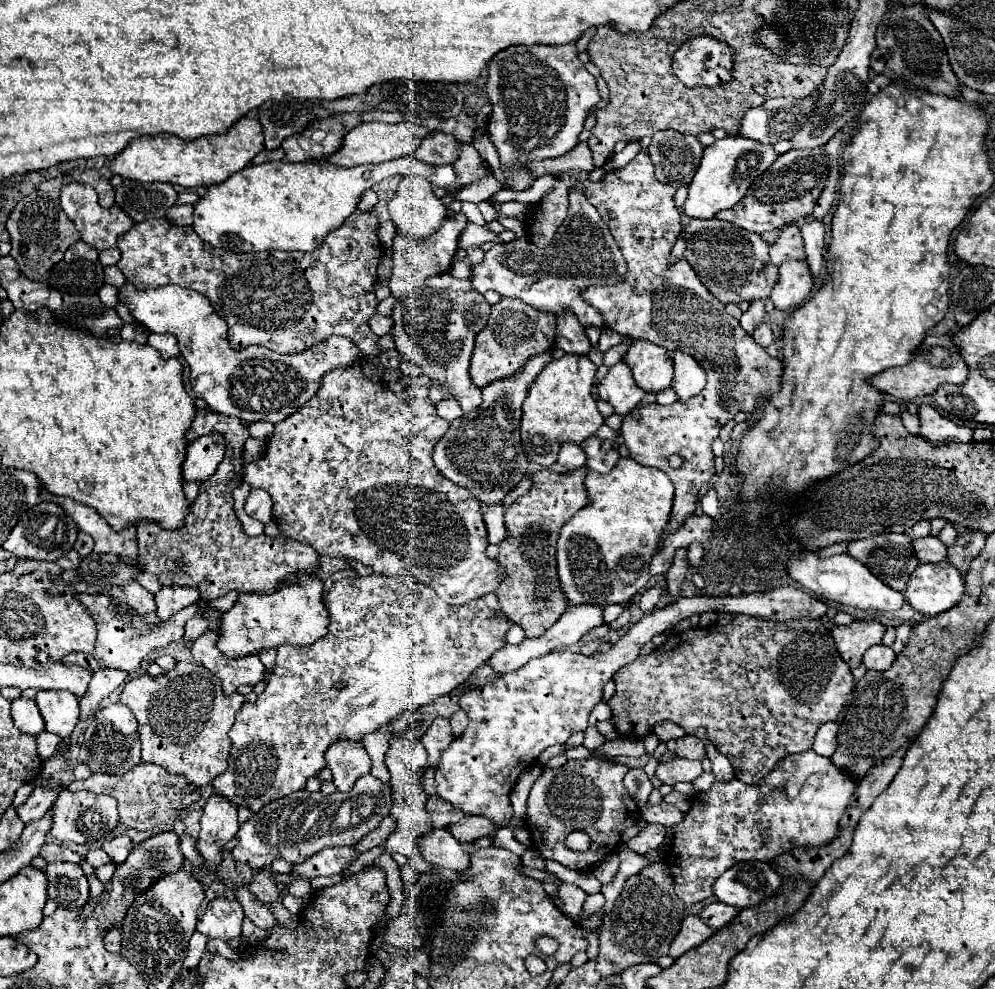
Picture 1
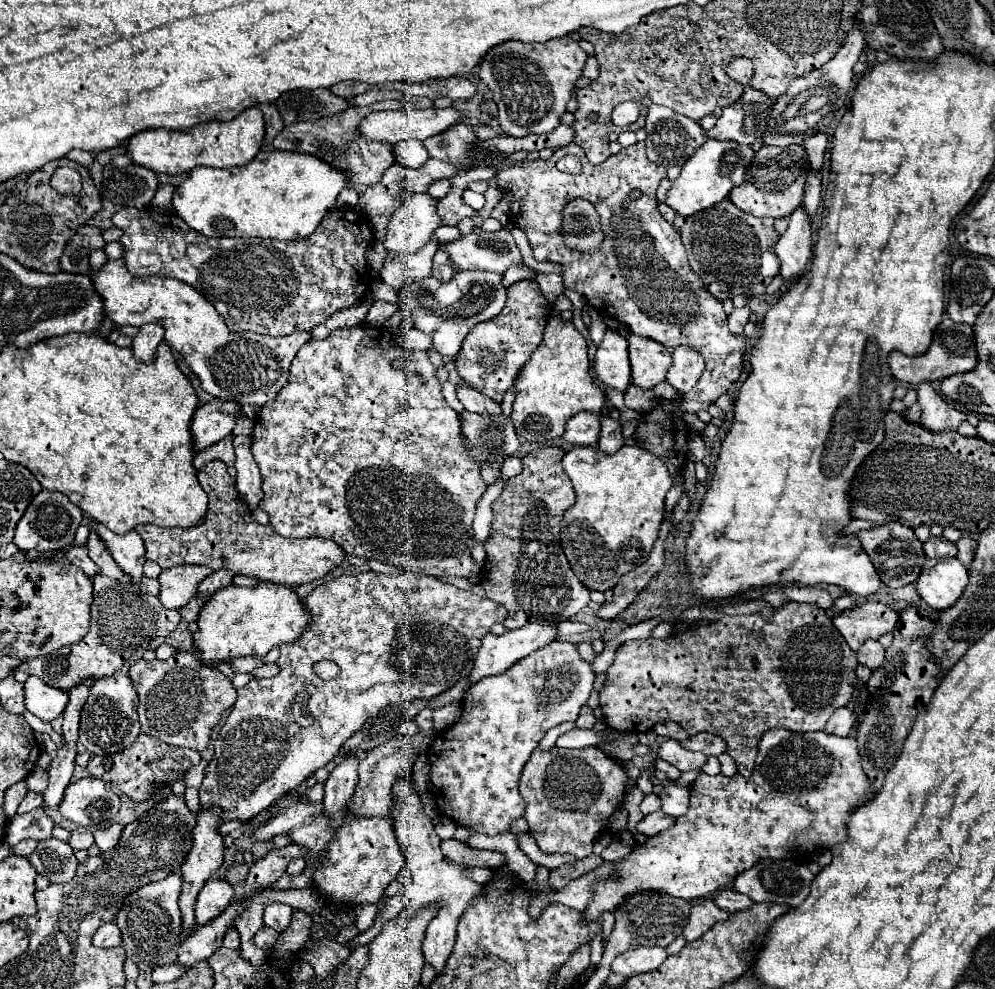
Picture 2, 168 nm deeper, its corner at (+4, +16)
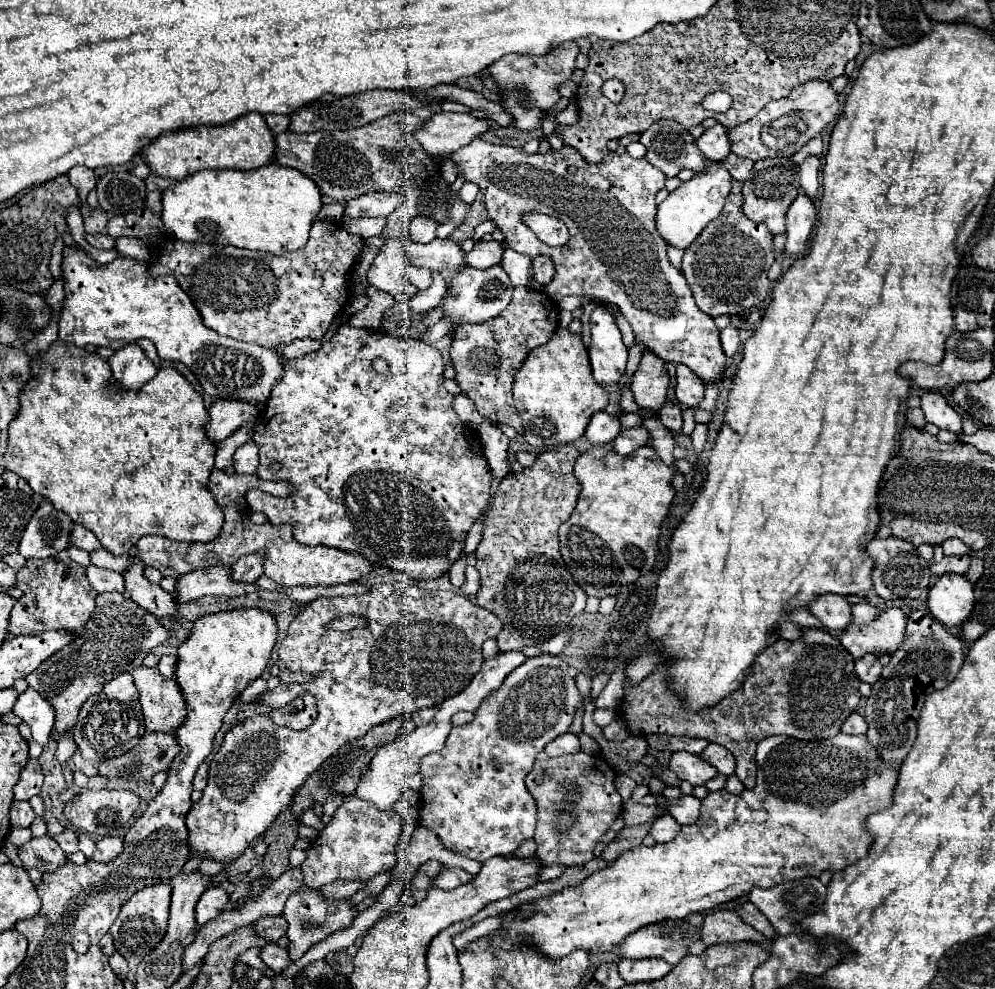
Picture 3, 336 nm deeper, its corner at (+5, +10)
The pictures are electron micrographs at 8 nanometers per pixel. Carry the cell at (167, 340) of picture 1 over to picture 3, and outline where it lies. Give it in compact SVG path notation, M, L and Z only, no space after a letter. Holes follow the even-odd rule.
M128 344L116 350L108 358L108 364L112 370L112 382L120 390L138 392L138 388L142 388L158 374L158 366L148 360L138 344Z

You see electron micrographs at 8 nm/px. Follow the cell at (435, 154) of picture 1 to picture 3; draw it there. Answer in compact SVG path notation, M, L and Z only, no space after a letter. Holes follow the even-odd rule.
M480 138L470 142L462 150L456 150L450 158L458 164L458 170L460 174L464 174L466 180L480 186L488 216L504 234L504 248L512 248L530 258L544 254L554 260L556 276L544 288L552 300L576 294L592 296L598 302L614 302L620 308L622 316L632 324L636 340L646 344L648 350L652 350L664 362L686 364L700 376L704 384L718 382L722 378L726 356L720 348L720 332L714 320L702 310L698 310L698 306L694 304L686 278L668 262L668 246L656 230L654 196L658 190L664 188L666 176L658 168L650 166L646 158L632 158L626 152L610 152L602 162L590 164L572 146L564 146L562 150L550 150L546 154L528 154L522 148L494 146ZM568 166L576 166L576 174L568 174ZM524 212L542 212L548 216L556 216L568 226L570 240L564 246L546 246L536 238L536 234L530 232L528 226L522 224L520 218Z

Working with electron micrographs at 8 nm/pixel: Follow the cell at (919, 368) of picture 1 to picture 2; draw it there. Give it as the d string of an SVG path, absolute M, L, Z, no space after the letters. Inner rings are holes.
M943 316L941 324L937 326L933 334L933 342L925 354L919 356L907 356L903 352L891 352L889 358L889 368L891 374L899 382L909 382L909 384L921 384L921 382L935 382L943 380L953 374L963 374L975 368L977 364L977 352L975 352L975 338L973 338L973 328L967 324L955 324L951 318Z

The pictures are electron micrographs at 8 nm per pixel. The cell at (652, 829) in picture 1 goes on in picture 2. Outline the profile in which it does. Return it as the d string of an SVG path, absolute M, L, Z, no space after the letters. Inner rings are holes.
M657 810L657 812L653 812L653 814L647 814L643 820L639 820L637 826L635 826L635 830L637 830L639 834L643 834L643 836L655 836L655 834L667 830L673 822L675 822L675 818L671 818L671 816L667 816L665 812Z

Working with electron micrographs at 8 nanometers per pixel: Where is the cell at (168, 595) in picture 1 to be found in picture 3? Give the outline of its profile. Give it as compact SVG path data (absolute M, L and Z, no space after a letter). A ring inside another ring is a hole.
M214 566L214 568L202 568L194 570L190 574L184 574L178 578L178 588L176 588L176 600L178 604L192 602L202 596L246 596L252 592L260 592L262 588L254 584L244 584L244 582L234 582L230 580L230 568L226 566Z

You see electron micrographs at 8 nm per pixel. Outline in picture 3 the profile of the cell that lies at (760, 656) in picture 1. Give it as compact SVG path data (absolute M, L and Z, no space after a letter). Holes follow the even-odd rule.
M804 628L804 636L798 642L778 640L768 646L756 658L754 670L744 686L714 708L704 708L700 712L686 710L666 682L666 666L662 664L658 664L638 686L630 686L628 680L624 682L626 712L622 718L628 724L630 734L688 736L720 744L736 756L736 776L746 788L754 788L756 784L754 752L760 740L776 734L800 740L836 736L842 722L856 710L862 698L858 692L860 680L854 674L854 658L840 646L838 638L818 628Z

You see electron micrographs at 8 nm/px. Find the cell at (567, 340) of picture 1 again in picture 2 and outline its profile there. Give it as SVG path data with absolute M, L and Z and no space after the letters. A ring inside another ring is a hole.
M539 274L535 280L537 280L537 284L541 286L543 296L547 298L547 302L549 302L551 308L553 308L555 300L557 300L557 298L563 294L563 290L565 290L563 278L561 278L559 274Z

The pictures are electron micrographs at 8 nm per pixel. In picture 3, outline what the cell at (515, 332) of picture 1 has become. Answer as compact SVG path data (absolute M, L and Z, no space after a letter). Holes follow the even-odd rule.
M516 286L514 298L498 318L480 324L466 324L454 328L450 358L456 370L456 382L468 398L474 400L478 412L484 418L490 418L494 424L508 424L518 434L524 434L522 420L514 408L512 400L512 382L514 374L522 366L528 352L536 346L542 346L558 328L558 304L540 290Z

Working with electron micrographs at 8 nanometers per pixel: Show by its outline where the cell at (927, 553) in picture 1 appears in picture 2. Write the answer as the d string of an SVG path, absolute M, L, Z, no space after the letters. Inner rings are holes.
M931 536L925 544L923 544L923 550L929 558L951 558L957 554L957 546L949 540L945 540L943 536Z

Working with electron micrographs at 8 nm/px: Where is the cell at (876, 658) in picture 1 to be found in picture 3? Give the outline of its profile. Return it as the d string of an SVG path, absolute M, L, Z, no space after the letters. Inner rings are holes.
M866 654L864 658L856 660L856 676L858 676L862 682L868 682L868 684L878 682L880 672L882 672L882 664L878 662L876 656Z

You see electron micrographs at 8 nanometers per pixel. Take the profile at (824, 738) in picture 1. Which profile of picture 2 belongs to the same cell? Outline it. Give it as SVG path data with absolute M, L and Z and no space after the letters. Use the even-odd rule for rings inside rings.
M837 708L823 730L835 736L851 736L853 726L855 726L855 714L849 708Z

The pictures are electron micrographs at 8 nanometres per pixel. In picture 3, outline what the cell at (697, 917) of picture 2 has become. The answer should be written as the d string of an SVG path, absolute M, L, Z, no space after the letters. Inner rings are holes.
M714 910L706 916L702 928L702 942L708 946L714 944L736 944L736 942L758 942L772 950L772 942L762 938L758 930L742 922L742 918L732 910Z

